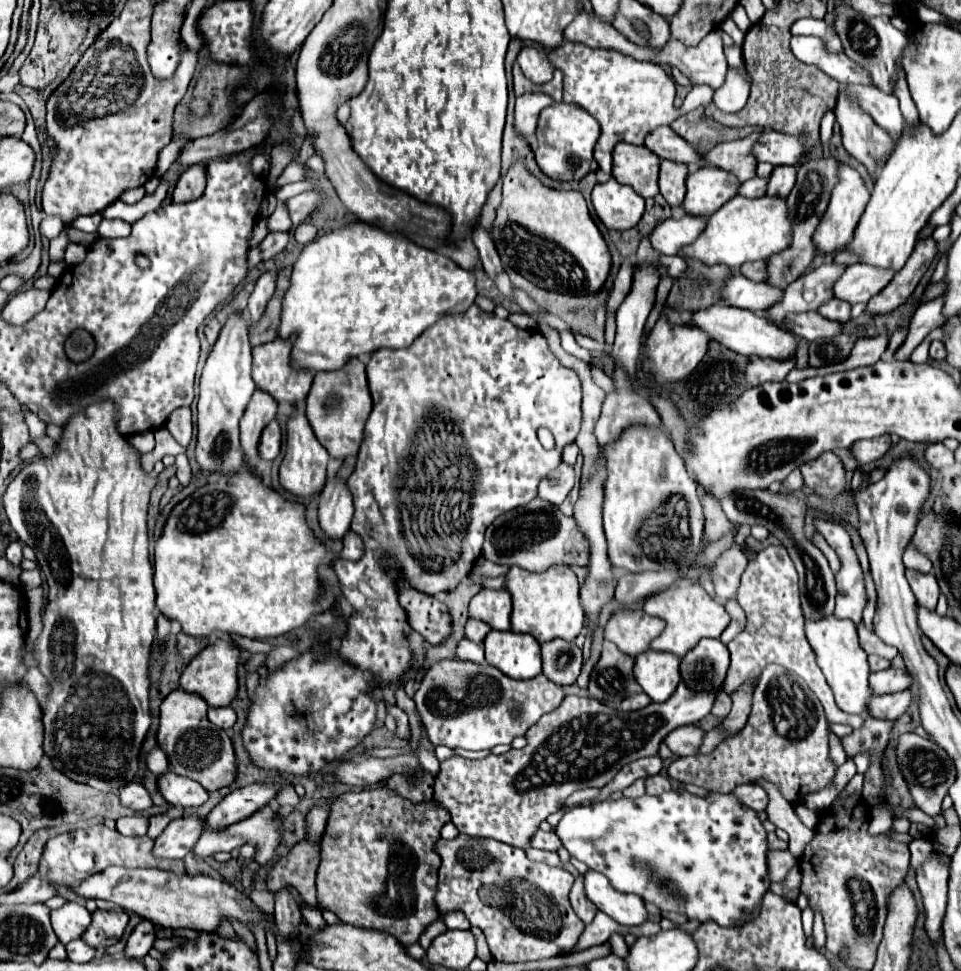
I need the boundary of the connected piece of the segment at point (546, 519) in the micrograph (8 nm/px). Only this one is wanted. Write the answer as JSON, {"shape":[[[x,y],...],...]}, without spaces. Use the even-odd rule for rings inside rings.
{"shape":[[[535,497],[527,505],[503,513],[491,527],[487,527],[483,557],[499,565],[519,565],[527,571],[547,571],[553,565],[587,567],[589,545],[587,537],[579,533],[575,517],[567,517],[549,501]]]}

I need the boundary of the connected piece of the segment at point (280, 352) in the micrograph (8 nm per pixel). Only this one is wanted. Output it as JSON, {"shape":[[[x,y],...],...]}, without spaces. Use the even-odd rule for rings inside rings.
{"shape":[[[271,341],[253,347],[253,381],[259,389],[271,393],[277,401],[287,401],[297,405],[303,401],[311,389],[313,375],[307,369],[291,369],[291,341]]]}

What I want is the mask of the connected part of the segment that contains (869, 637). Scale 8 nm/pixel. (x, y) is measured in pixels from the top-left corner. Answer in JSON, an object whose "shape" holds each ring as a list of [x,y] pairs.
{"shape":[[[863,621],[857,625],[857,631],[859,631],[859,643],[867,651],[867,655],[879,655],[879,657],[885,657],[889,661],[897,655],[897,649],[891,647],[891,645],[885,645],[883,641],[879,641],[879,637],[873,631],[869,631],[863,625]]]}

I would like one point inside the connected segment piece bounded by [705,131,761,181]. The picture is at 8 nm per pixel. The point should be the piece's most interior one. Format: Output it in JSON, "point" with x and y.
{"point":[735,156]}

